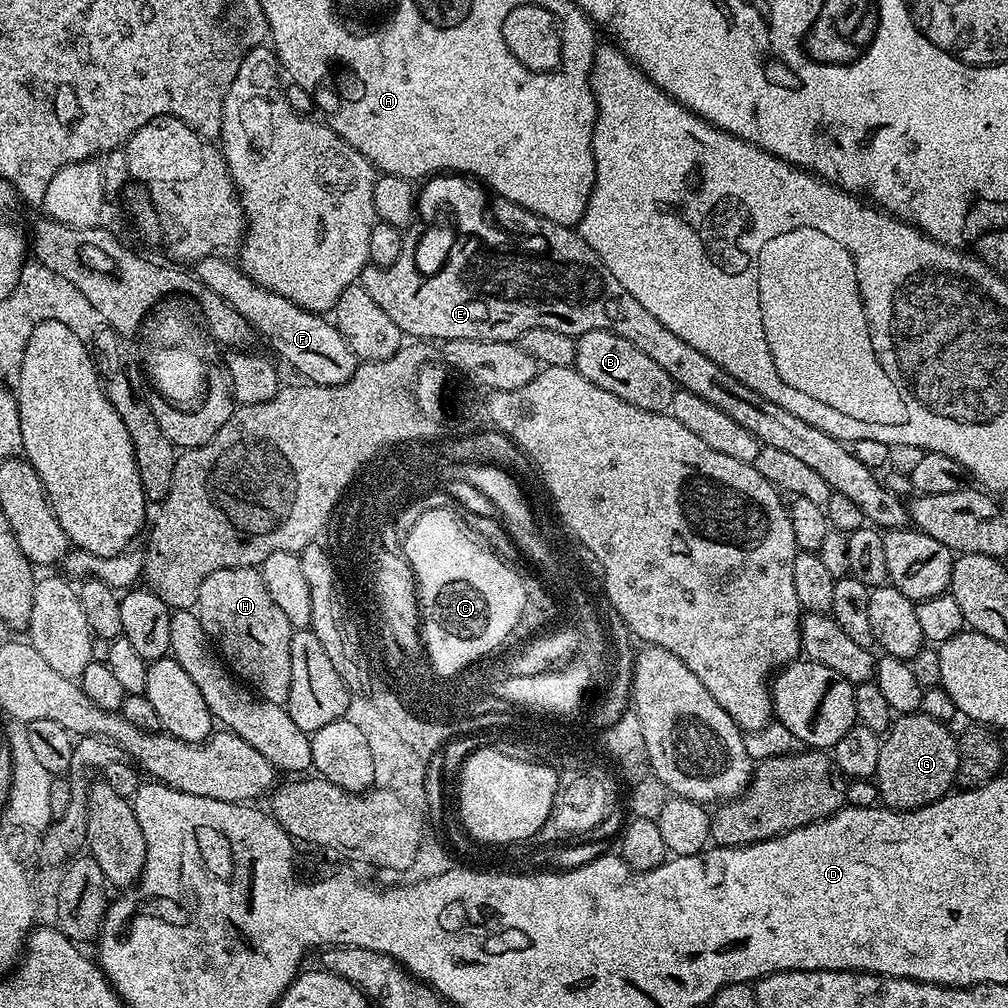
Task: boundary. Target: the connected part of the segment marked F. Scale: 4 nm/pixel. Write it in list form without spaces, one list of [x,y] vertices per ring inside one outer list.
[[[223,255],[208,256],[205,260],[197,260],[194,264],[194,275],[214,294],[218,294],[257,333],[268,339],[268,344],[293,368],[301,372],[305,381],[322,386],[338,386],[346,384],[356,373],[358,359],[354,350],[346,342],[331,319],[319,312],[308,312],[302,306],[290,302],[284,296],[259,288],[253,280],[244,275],[235,263],[223,260]]]

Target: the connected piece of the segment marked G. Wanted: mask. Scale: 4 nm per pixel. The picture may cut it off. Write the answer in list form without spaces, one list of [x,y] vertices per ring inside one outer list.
[[[905,712],[893,719],[891,728],[883,733],[878,754],[878,766],[874,777],[879,799],[889,808],[909,812],[911,808],[921,808],[933,804],[948,795],[957,783],[960,770],[960,746],[953,729],[940,720],[930,718],[925,712]]]

